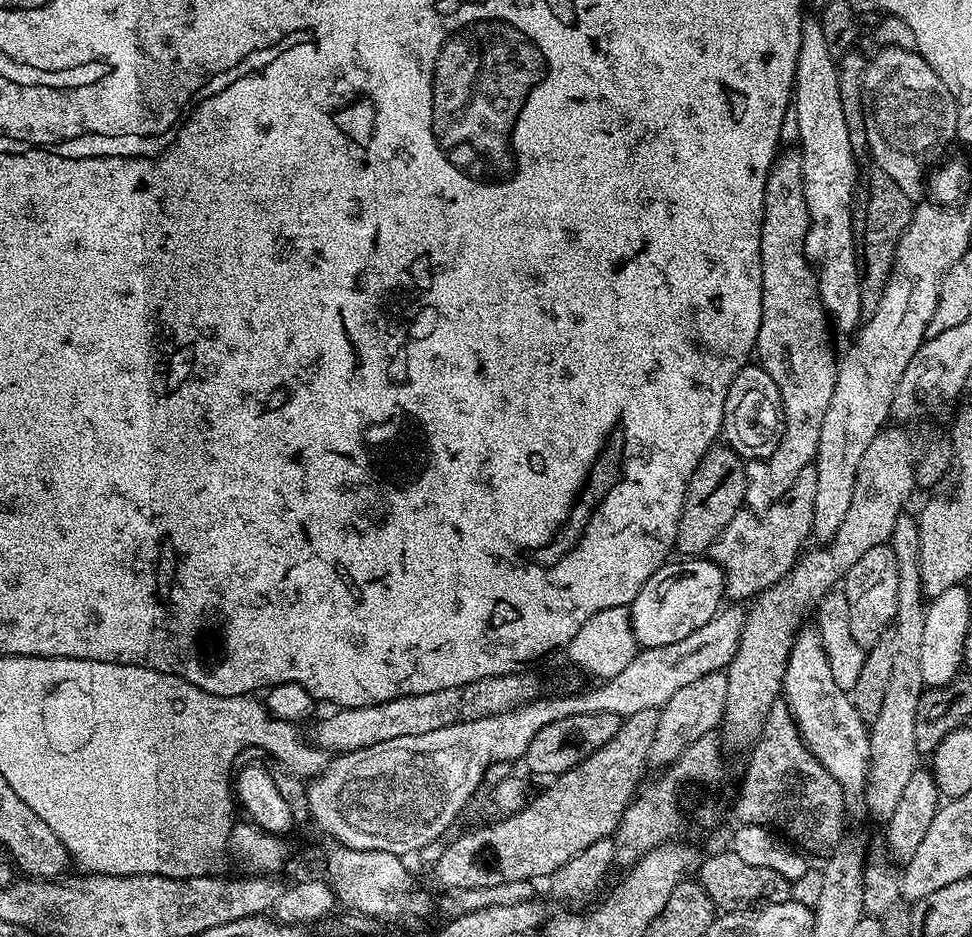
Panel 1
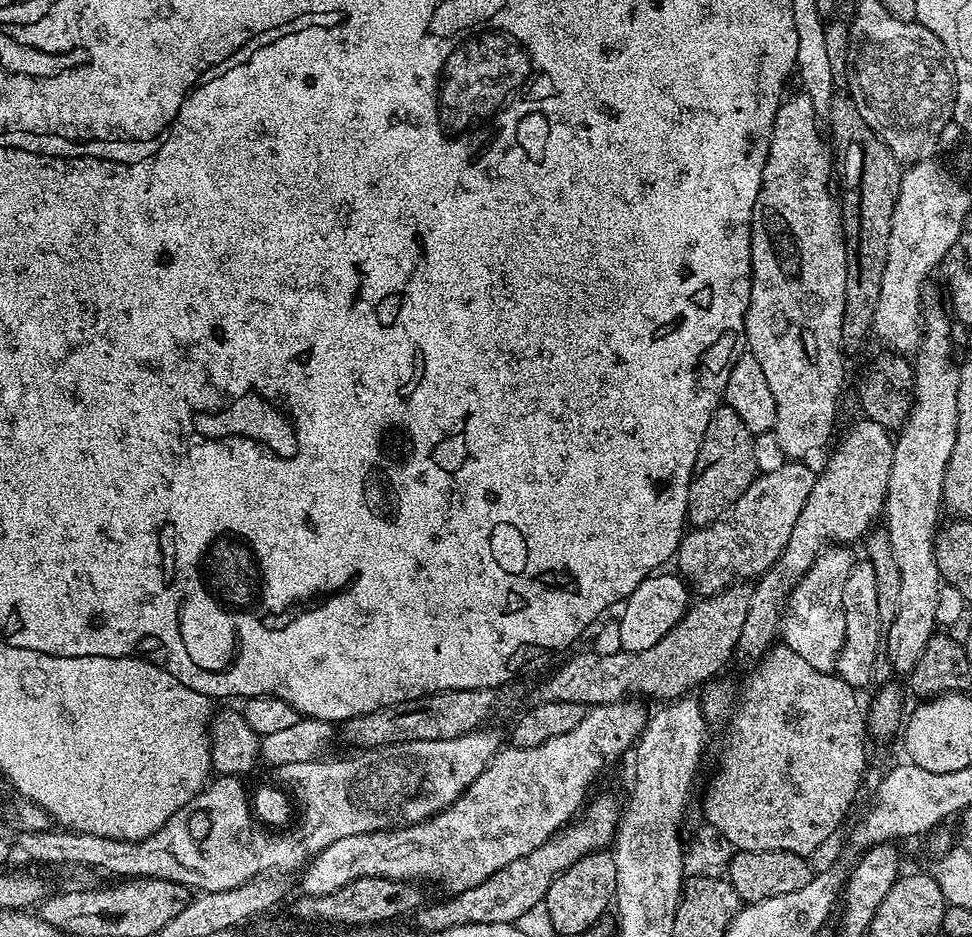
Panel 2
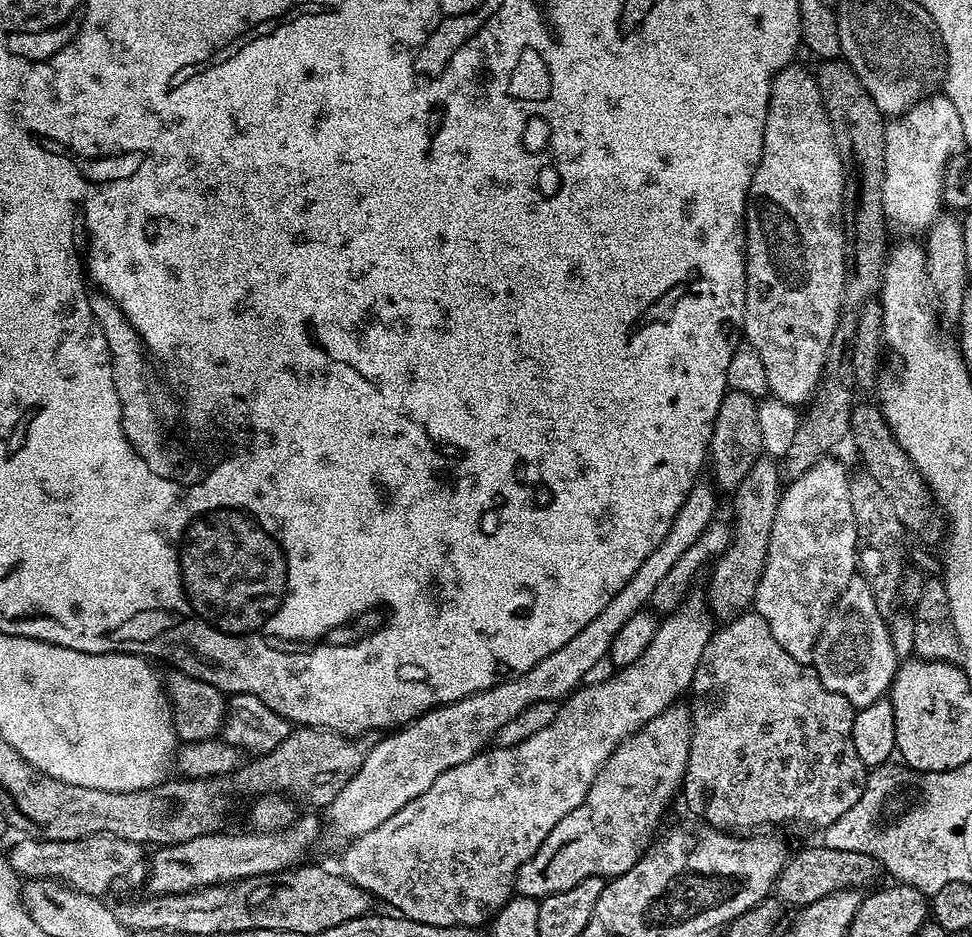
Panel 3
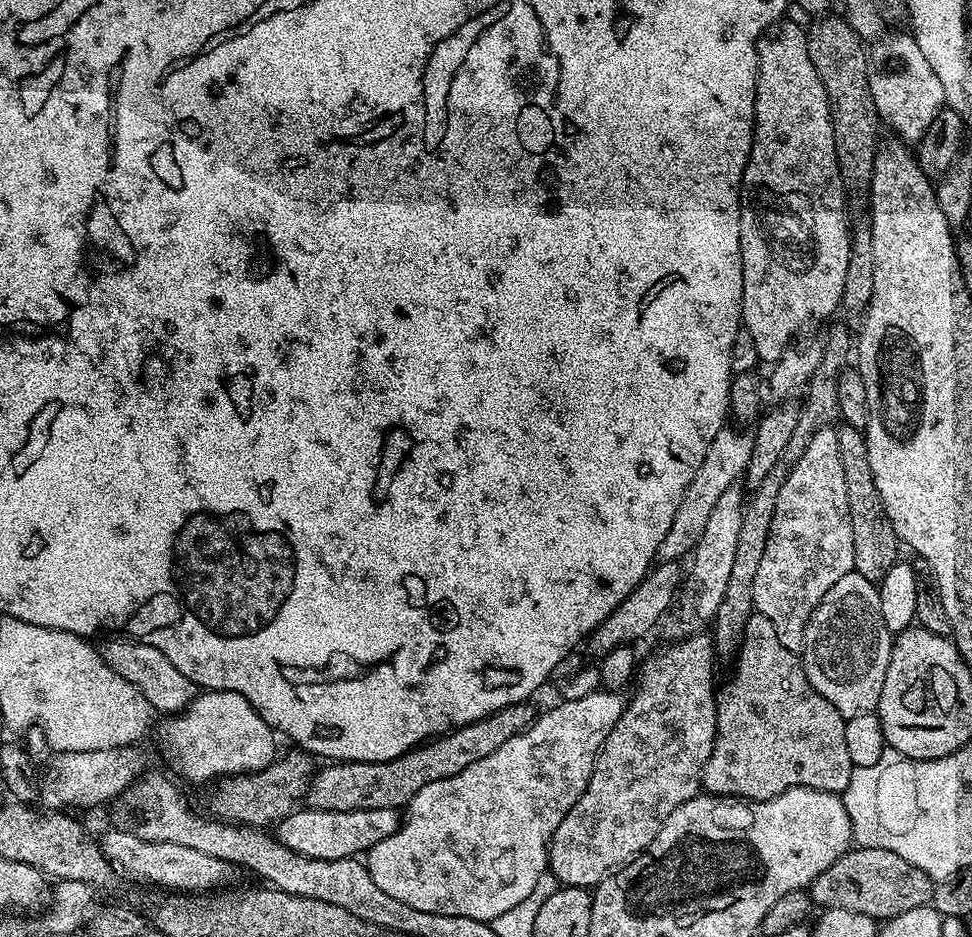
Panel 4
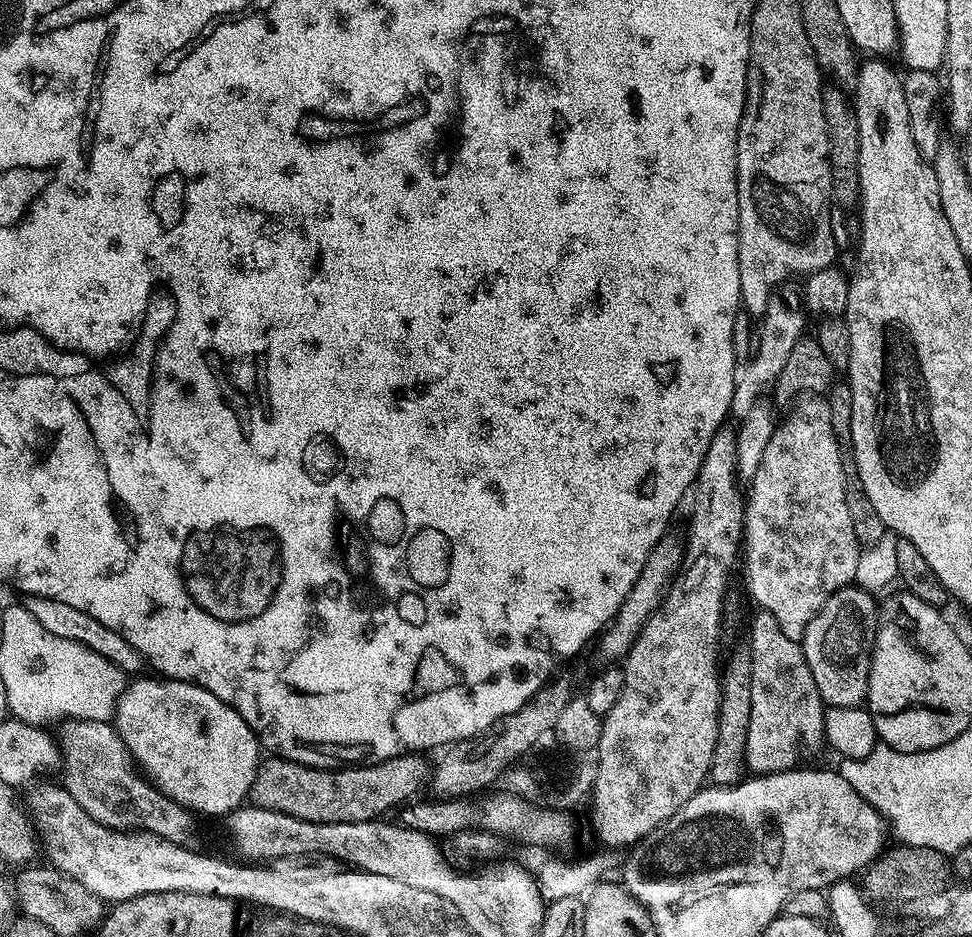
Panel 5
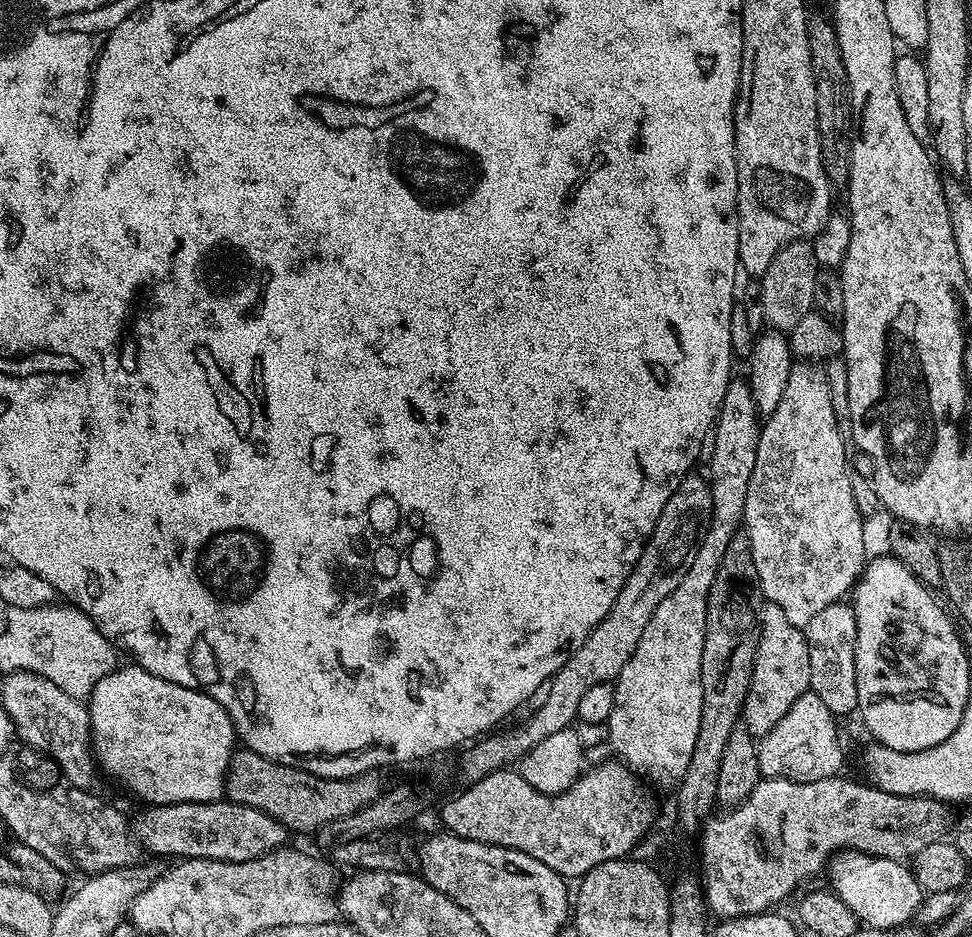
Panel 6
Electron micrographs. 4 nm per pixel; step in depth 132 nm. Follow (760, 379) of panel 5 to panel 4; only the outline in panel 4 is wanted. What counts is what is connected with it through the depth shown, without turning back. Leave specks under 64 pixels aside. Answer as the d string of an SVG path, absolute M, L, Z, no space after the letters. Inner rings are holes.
M725 426L714 438L714 442L710 442L710 446L706 446L706 458L702 458L702 466L698 466L694 478L690 478L690 486L686 486L686 494L682 494L682 502L678 502L678 511L674 514L674 522L670 522L670 530L666 530L666 538L662 538L662 542L658 546L657 561L675 560L680 562L683 561L684 555L685 559L695 549L698 538L702 538L702 530L706 530L706 522L710 518L718 498L722 498L722 493L741 479L744 469L748 467L750 450L754 446L752 432L732 427L736 426Z

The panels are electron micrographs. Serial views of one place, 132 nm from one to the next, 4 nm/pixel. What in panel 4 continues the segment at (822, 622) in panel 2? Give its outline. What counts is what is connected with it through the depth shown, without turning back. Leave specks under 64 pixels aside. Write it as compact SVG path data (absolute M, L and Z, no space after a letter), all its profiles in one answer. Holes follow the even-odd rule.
M819 428L806 442L800 457L789 467L788 477L778 490L778 506L770 522L770 538L762 550L762 563L754 574L754 608L774 626L782 646L797 654L803 653L804 635L810 614L826 598L826 590L834 582L846 578L855 569L854 534L850 530L850 502L846 502L846 478L842 474L842 458L838 454L836 428Z

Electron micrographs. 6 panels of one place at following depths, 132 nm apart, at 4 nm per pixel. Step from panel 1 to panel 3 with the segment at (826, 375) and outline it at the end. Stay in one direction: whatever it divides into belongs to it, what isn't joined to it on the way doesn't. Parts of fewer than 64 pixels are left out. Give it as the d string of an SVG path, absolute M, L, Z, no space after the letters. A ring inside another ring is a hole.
M793 62L772 79L770 106L766 114L766 130L762 138L762 158L758 162L758 170L754 170L750 190L748 191L748 209L744 211L744 261L746 262L746 306L744 307L744 327L742 336L747 343L758 350L762 358L762 366L766 369L766 382L769 393L775 399L793 406L807 405L820 387L820 379L824 377L826 350L830 350L830 338L834 338L834 326L838 326L840 307L844 297L844 167L842 158L836 149L834 134L830 126L830 118L826 114L826 106L822 102L822 94L818 90L818 82L811 71L799 68Z

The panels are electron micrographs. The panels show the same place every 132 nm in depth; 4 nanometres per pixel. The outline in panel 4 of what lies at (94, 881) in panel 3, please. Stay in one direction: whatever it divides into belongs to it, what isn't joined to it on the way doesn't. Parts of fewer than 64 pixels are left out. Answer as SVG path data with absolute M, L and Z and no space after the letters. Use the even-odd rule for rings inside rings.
M112 830L100 838L101 852L113 865L134 878L154 882L157 887L172 891L194 894L229 887L240 874L239 865L226 862L225 859L211 857L190 846L181 846L174 842L150 842L138 838L128 830Z

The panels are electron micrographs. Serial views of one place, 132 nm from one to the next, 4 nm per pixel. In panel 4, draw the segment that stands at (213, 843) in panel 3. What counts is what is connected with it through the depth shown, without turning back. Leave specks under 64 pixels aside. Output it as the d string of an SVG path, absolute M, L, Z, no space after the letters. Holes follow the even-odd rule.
M304 806L275 825L274 835L282 846L306 858L350 859L366 854L371 848L378 846L378 842L390 838L390 834L394 834L401 823L401 813L395 808L318 810Z

